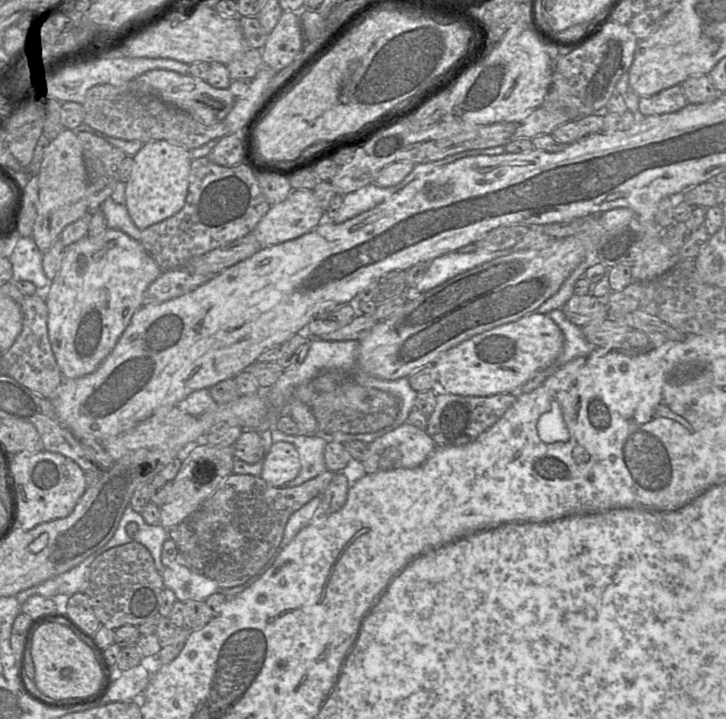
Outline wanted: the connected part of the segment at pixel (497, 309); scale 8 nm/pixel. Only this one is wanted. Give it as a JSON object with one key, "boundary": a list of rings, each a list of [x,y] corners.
{"boundary":[[[573,235],[555,240],[544,249],[511,252],[455,275],[398,308],[375,325],[359,340],[358,368],[378,379],[395,380],[432,365],[447,350],[478,334],[515,322],[531,313],[553,296],[570,273],[586,256],[587,241]]]}

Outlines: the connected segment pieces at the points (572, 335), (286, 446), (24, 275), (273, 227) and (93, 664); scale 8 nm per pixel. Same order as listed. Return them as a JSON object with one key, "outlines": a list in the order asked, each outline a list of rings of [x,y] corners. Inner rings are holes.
{"outlines":[[[[560,309],[553,310],[548,315],[558,325],[564,336],[564,344],[557,359],[557,365],[587,356],[596,349],[585,339],[581,328],[570,322]]],[[[274,442],[263,459],[260,477],[269,485],[286,486],[301,469],[298,451],[288,442]]],[[[32,237],[18,238],[13,251],[8,256],[13,272],[10,282],[25,280],[32,282],[38,288],[49,286],[50,280],[42,268],[43,254]]],[[[292,190],[282,202],[271,206],[252,231],[262,248],[299,238],[325,221],[325,211],[318,204],[312,190]]],[[[51,623],[41,625],[28,650],[34,665],[34,683],[46,697],[60,700],[98,697],[109,685],[109,671],[94,641],[67,627]]]]}

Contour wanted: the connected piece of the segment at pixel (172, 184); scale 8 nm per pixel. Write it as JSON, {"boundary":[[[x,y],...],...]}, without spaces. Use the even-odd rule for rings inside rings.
{"boundary":[[[160,140],[143,143],[133,160],[131,173],[124,183],[124,205],[134,224],[143,231],[174,216],[185,206],[192,155],[178,144]]]}

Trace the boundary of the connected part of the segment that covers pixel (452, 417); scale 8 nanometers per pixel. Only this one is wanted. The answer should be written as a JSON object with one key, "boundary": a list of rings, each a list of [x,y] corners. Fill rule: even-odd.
{"boundary":[[[438,393],[435,408],[427,420],[426,432],[436,446],[467,445],[494,425],[515,402],[518,395],[503,393],[489,396],[463,396]]]}

